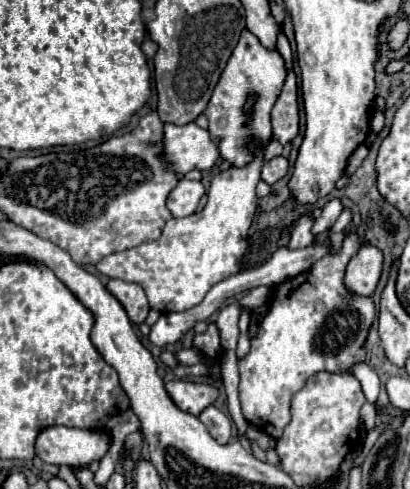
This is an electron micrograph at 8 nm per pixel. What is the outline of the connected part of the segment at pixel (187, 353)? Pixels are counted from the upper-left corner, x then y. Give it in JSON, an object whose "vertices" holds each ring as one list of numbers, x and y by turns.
{"vertices":[[184,349,176,353,177,361,182,366,191,366,201,361,201,353,195,349]]}

